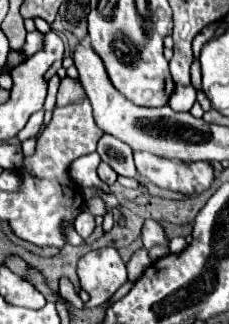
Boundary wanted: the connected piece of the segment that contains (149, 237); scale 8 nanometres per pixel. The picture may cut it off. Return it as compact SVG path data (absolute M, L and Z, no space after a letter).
M145 220L145 224L143 224L143 244L145 244L147 250L153 248L153 246L157 246L157 244L167 244L163 228L161 228L159 222Z

